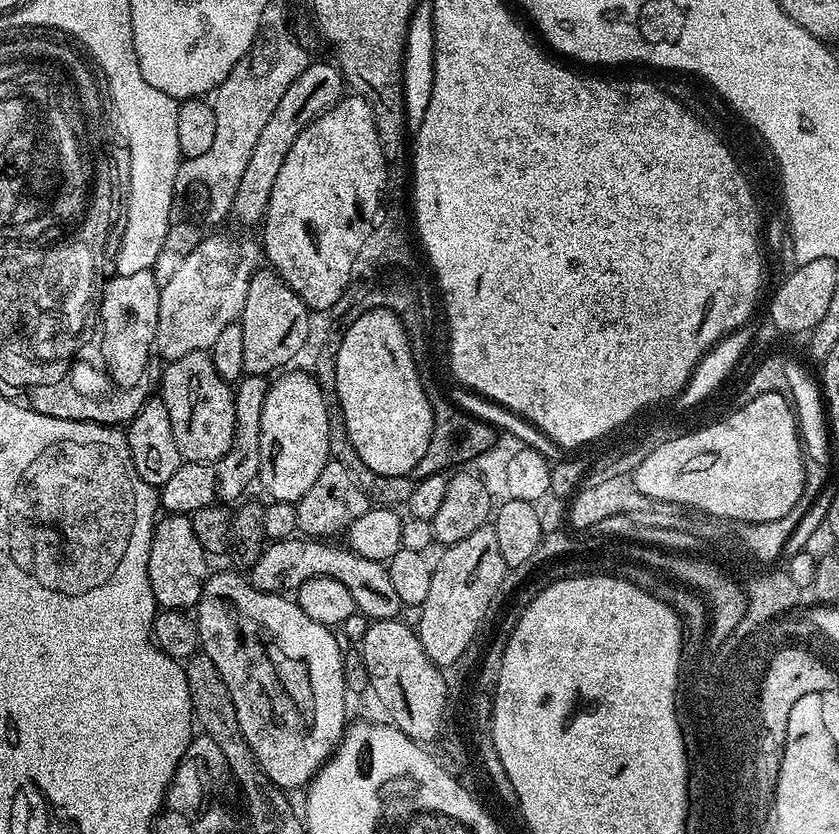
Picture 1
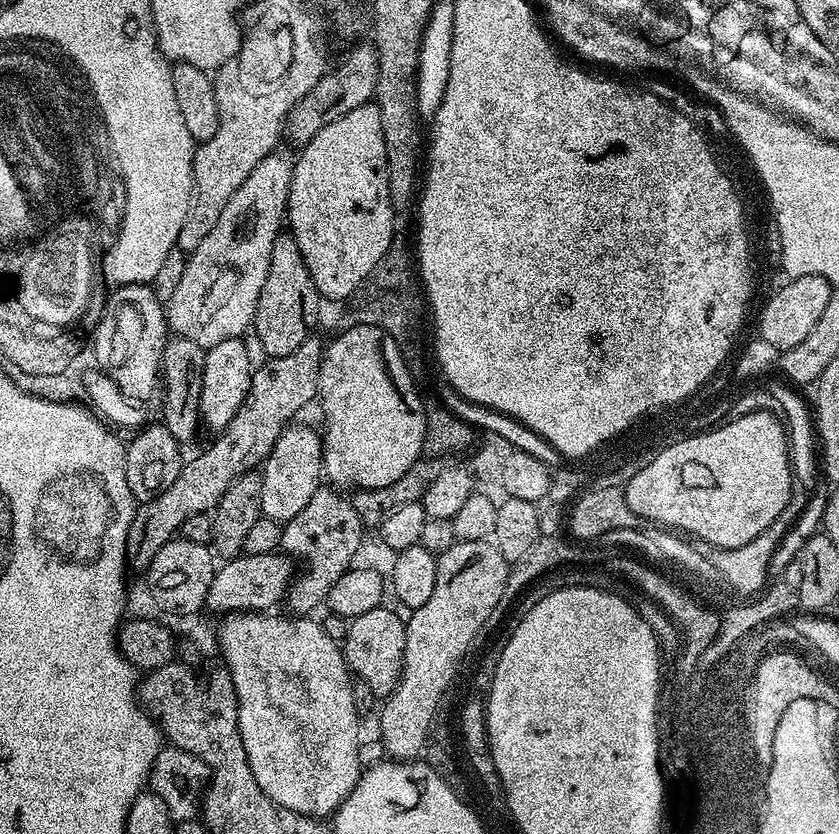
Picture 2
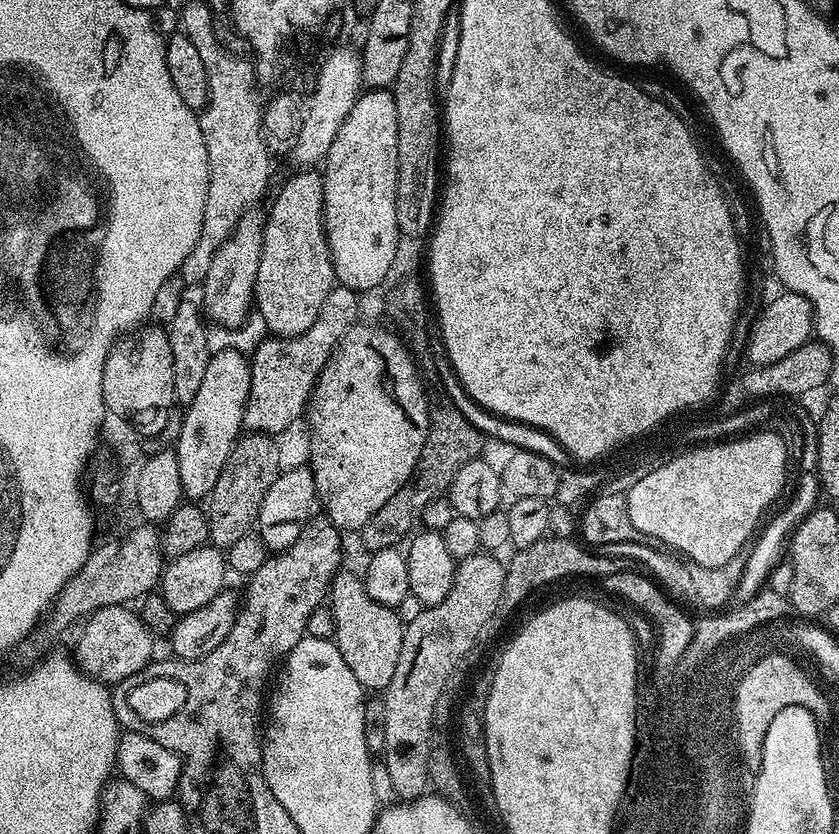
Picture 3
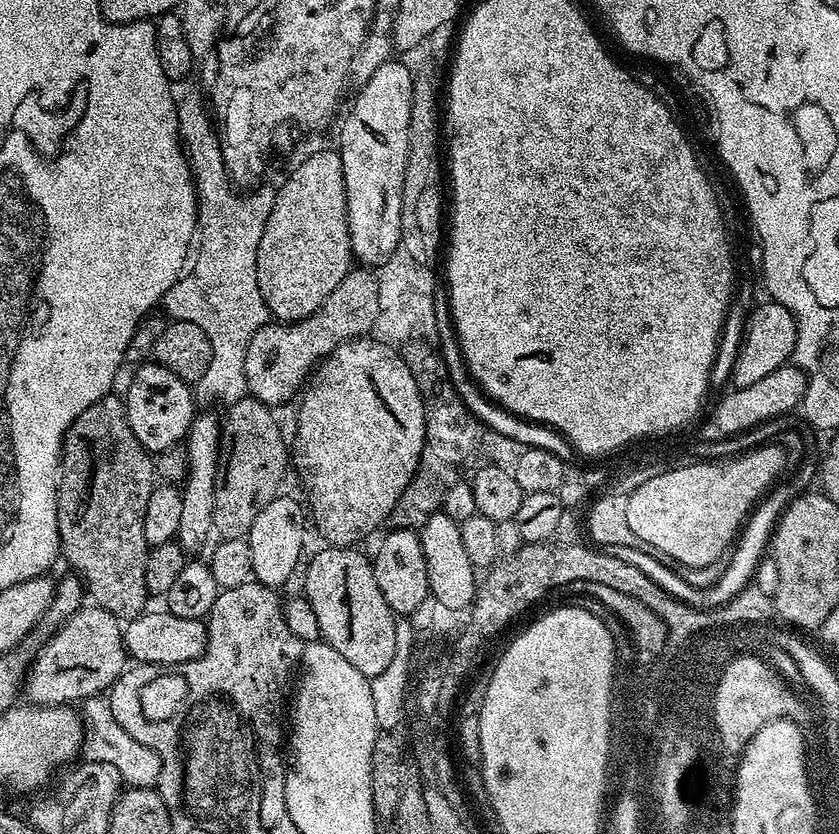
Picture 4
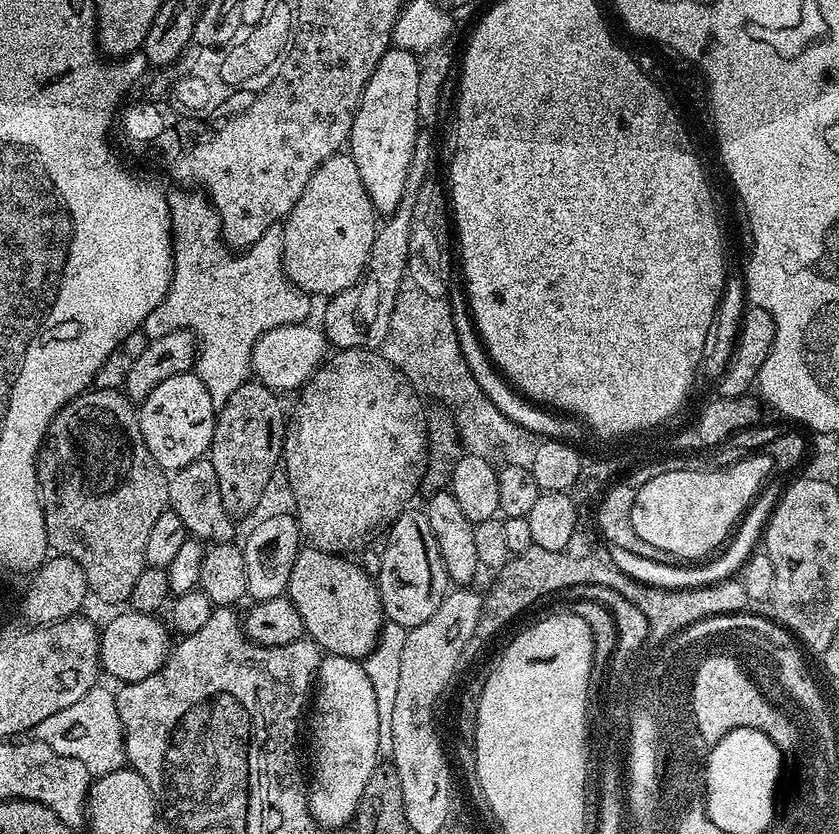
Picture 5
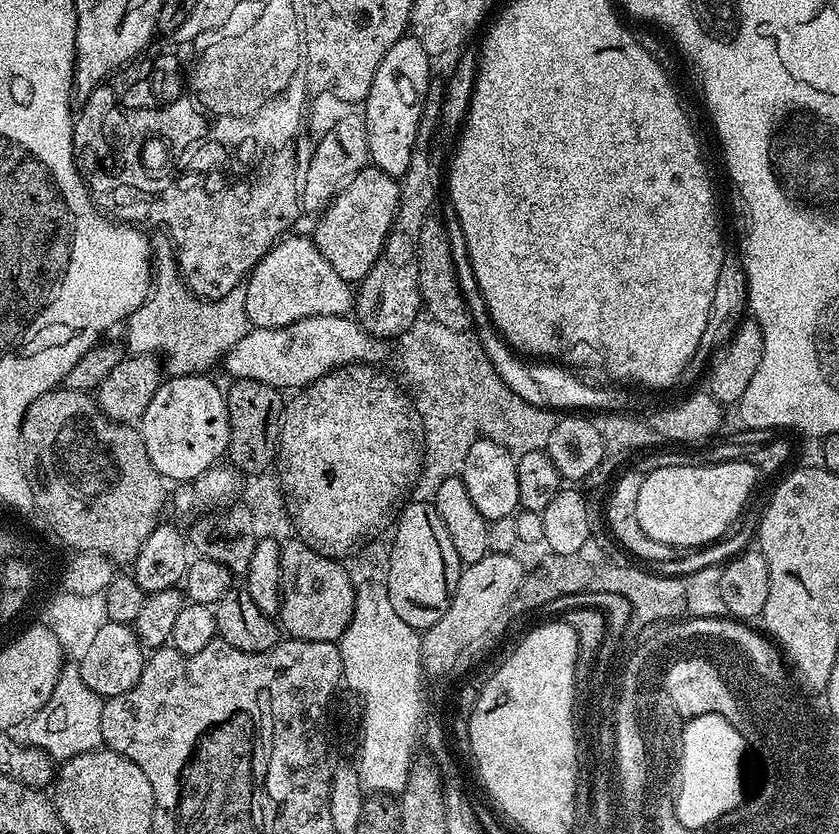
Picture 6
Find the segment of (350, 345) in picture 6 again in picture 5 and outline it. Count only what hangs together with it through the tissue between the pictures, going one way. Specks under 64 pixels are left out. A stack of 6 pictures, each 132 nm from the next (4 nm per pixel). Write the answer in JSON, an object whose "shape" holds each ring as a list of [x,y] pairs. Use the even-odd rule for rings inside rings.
{"shape":[[[312,322],[287,324],[274,330],[266,330],[252,351],[252,371],[255,379],[277,393],[285,394],[293,388],[299,390],[308,383],[312,373],[326,359],[326,337],[319,327]]]}

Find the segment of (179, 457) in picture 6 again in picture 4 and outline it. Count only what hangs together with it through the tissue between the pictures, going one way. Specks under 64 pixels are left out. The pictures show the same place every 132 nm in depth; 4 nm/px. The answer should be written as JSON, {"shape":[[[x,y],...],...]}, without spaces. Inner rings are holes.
{"shape":[[[144,362],[135,369],[132,381],[128,384],[128,421],[134,438],[153,454],[175,448],[187,437],[192,421],[198,412],[194,392],[170,370],[155,362]],[[137,371],[137,372],[136,372]]]}

